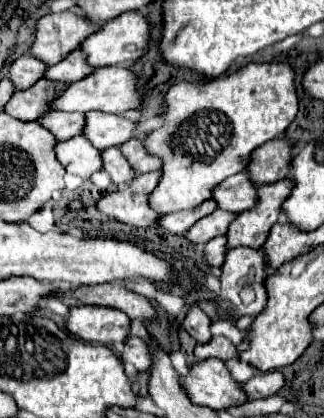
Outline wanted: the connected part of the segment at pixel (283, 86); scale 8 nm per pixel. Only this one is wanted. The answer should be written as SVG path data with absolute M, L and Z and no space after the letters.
M249 63L239 71L217 77L211 81L193 81L193 83L175 83L163 97L163 125L151 131L145 137L147 153L159 157L163 161L161 177L157 187L149 193L149 207L163 215L159 219L159 227L173 233L185 235L195 221L213 213L217 209L211 197L211 187L245 169L249 155L255 147L279 137L291 125L297 115L297 95L293 85L293 69L285 63Z

